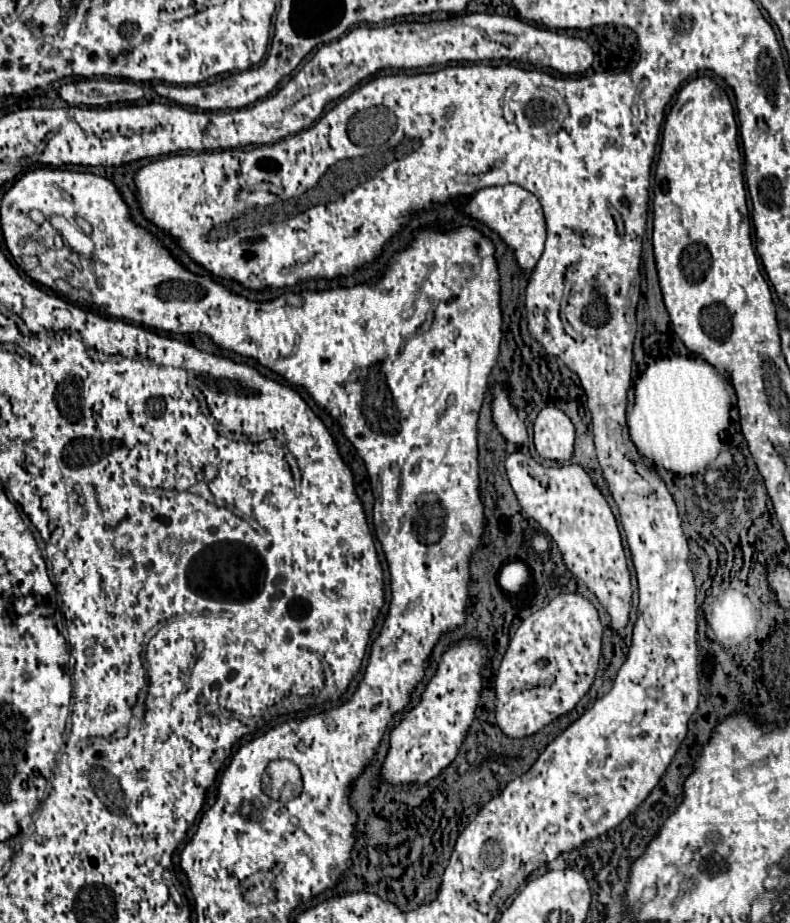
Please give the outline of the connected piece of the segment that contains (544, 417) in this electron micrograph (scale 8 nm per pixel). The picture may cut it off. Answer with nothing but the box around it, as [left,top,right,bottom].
[533,407,575,457]

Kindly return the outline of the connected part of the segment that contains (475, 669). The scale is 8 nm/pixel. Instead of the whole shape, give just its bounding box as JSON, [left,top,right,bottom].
[383,641,485,783]

